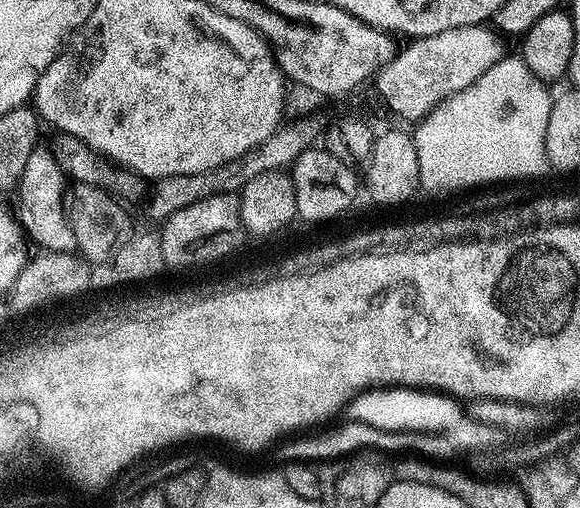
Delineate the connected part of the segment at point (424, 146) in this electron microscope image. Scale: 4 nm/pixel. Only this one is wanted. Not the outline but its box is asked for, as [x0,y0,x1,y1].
[411,55,553,189]

